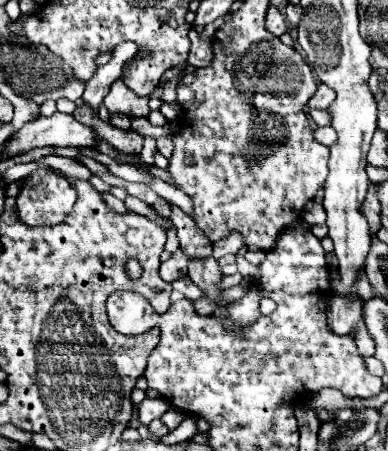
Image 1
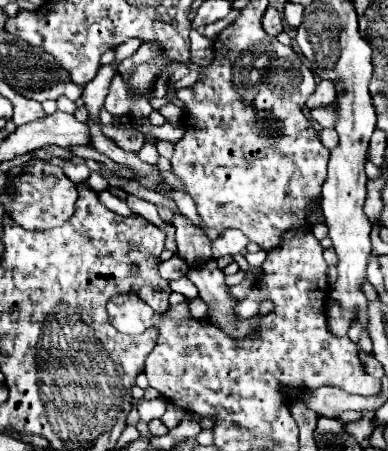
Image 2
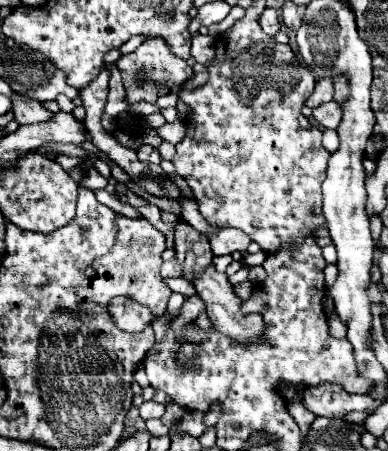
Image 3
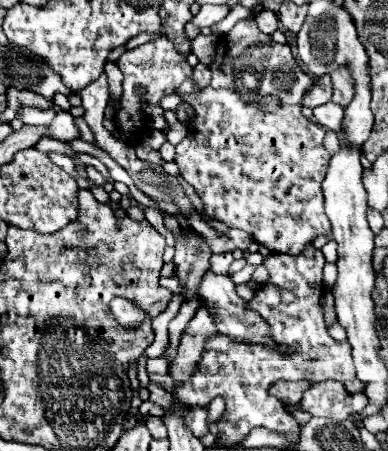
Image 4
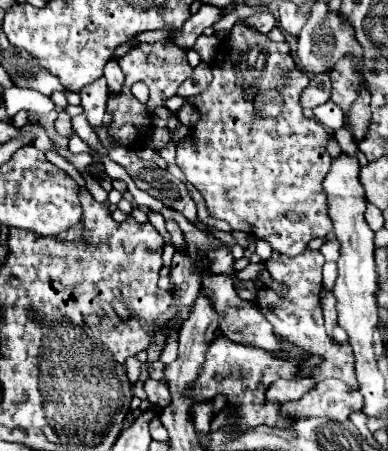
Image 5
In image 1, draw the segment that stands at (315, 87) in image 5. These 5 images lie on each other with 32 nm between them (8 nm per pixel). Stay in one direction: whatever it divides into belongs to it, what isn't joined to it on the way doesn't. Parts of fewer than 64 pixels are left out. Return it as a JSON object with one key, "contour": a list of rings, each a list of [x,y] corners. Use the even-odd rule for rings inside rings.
{"contour":[[[322,82],[322,84],[318,84],[318,90],[316,90],[316,94],[310,98],[308,106],[310,106],[310,108],[324,110],[324,108],[328,108],[328,106],[332,104],[334,98],[336,98],[336,92],[332,92],[332,88],[328,88],[328,86]]]}

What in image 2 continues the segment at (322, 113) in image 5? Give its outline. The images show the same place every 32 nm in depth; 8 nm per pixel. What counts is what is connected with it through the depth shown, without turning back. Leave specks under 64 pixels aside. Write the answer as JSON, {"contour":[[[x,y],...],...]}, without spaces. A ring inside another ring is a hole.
{"contour":[[[330,104],[330,106],[324,106],[324,108],[312,110],[312,118],[314,118],[314,122],[320,124],[322,128],[334,128],[338,114],[336,114],[336,110],[334,110],[334,104]]]}

